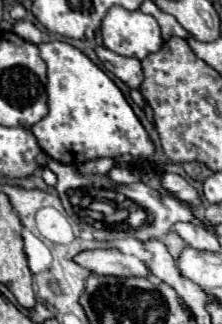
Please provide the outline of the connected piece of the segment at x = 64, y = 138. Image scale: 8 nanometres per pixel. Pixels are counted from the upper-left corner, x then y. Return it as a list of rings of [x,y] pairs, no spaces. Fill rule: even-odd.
[[[56,40],[56,42],[42,42],[38,44],[40,58],[48,66],[48,116],[44,116],[40,122],[36,122],[30,130],[34,132],[40,148],[54,160],[64,162],[64,164],[74,164],[80,166],[88,160],[96,158],[116,158],[122,154],[132,154],[136,158],[148,160],[154,152],[154,144],[150,136],[146,134],[144,126],[132,112],[130,104],[126,102],[124,94],[118,90],[118,86],[88,58],[84,56],[78,48],[74,48],[68,42]]]

